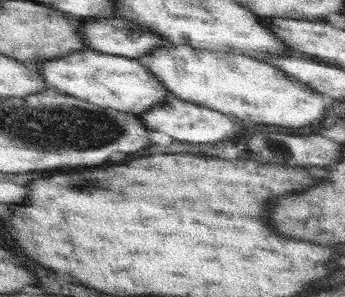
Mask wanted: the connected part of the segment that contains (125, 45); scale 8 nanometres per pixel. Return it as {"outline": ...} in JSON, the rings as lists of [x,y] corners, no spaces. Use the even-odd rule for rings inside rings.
{"outline":[[[120,16],[83,19],[78,33],[82,35],[84,48],[135,59],[170,45],[150,28]]]}

